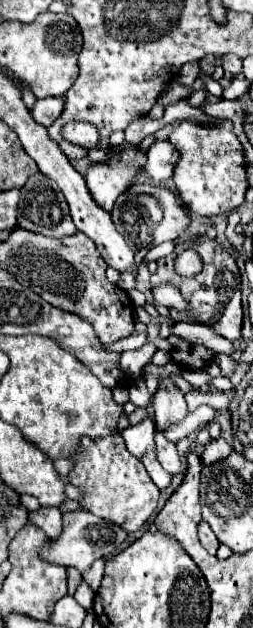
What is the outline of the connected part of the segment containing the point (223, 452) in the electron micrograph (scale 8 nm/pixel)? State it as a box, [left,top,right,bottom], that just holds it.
[203,437,233,465]

